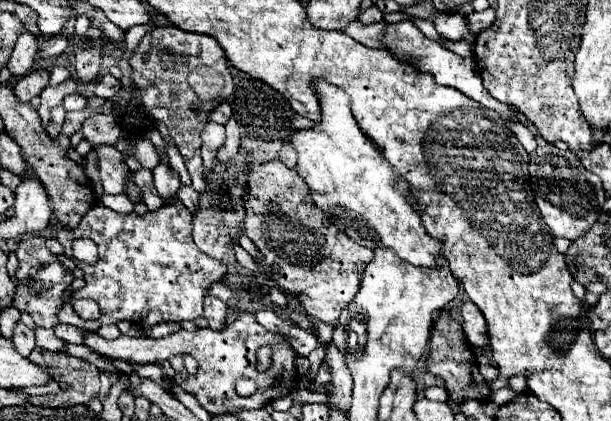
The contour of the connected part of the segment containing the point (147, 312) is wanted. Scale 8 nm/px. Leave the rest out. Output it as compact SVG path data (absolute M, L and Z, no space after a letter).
M175 200L167 202L155 212L147 212L145 216L133 214L117 214L109 208L105 208L101 202L97 202L81 220L79 228L75 230L65 230L59 228L57 240L65 248L65 256L71 256L71 242L75 238L93 238L99 250L99 260L95 266L79 264L79 268L85 272L85 286L77 292L73 292L73 298L91 298L99 304L101 316L97 322L87 322L77 316L77 312L65 304L61 308L59 322L63 324L73 324L83 330L95 330L99 324L117 324L119 320L129 320L141 328L151 328L159 322L181 322L181 320L195 320L203 316L203 298L211 282L223 280L227 274L227 264L221 260L213 260L207 254L203 254L195 244L193 238L189 236L189 216L191 212L185 210L183 204L177 204Z

